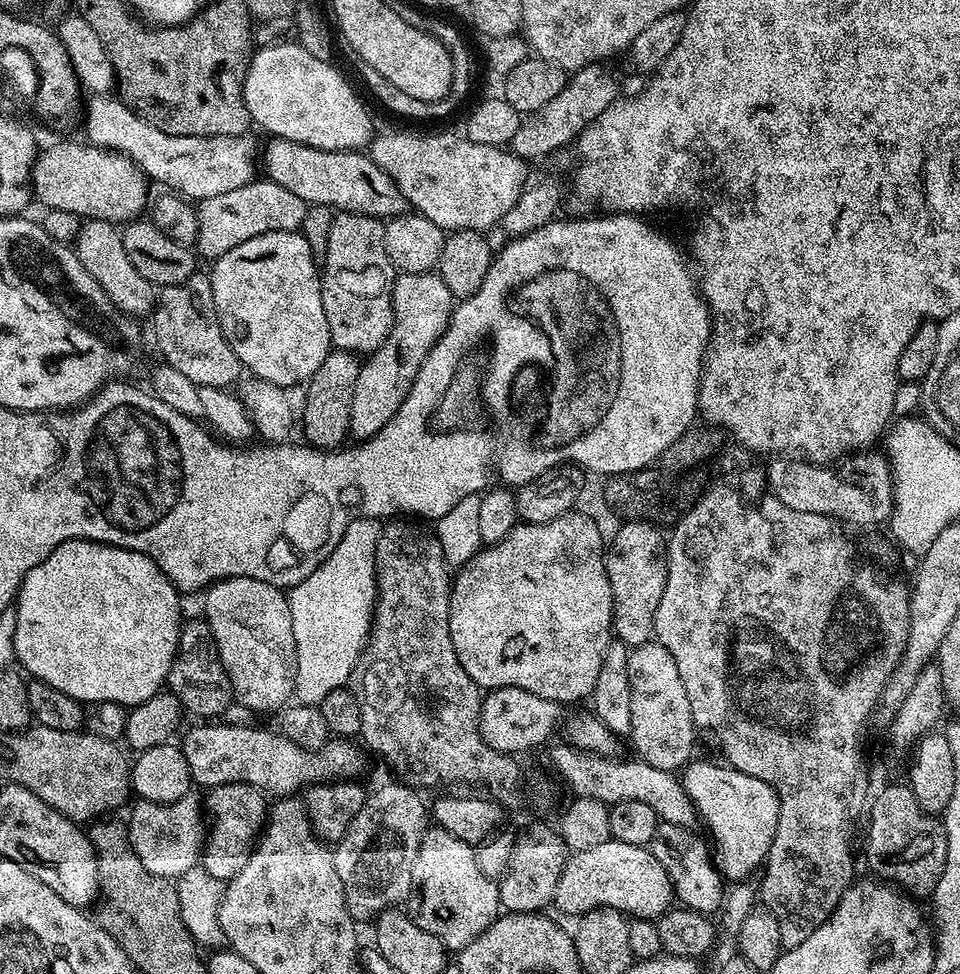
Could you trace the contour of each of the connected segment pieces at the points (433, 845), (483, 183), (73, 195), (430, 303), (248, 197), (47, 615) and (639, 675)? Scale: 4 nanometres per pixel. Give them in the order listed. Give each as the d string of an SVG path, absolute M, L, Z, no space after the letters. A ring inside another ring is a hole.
M435 826L429 827L418 846L418 858L414 858L412 887L414 895L410 900L410 915L413 922L422 926L426 934L434 934L434 938L444 943L445 949L452 954L459 954L466 946L470 946L470 942L474 942L478 934L485 932L502 912L497 881L486 878L486 874L478 870L476 848Z
M384 132L375 137L370 145L370 155L372 161L382 169L385 174L394 182L394 186L398 186L398 190L402 190L404 197L408 199L409 205L421 216L430 219L435 226L444 229L445 233L457 232L458 230L474 230L475 232L487 233L488 228L492 228L503 221L505 214L510 210L510 206L514 206L514 202L518 202L518 198L522 194L526 181L529 179L529 165L521 156L515 156L510 150L503 147L495 148L494 146L482 146L478 142L470 142L463 135L455 136L452 132L436 132L433 136L420 137L416 132Z
M52 144L41 151L32 167L30 192L48 208L56 212L69 212L84 220L105 220L123 226L137 219L149 207L149 181L144 171L128 156L97 148L95 144Z
M435 271L399 273L390 284L391 300L392 329L388 336L386 332L381 339L378 350L361 363L356 383L350 432L360 442L376 436L378 430L382 430L382 426L386 426L386 422L398 414L398 406L406 402L422 362L426 362L433 344L448 328L448 319L452 317L454 307L452 291Z
M257 178L238 190L229 190L226 194L199 201L196 208L198 238L195 251L201 257L209 256L209 261L215 262L222 254L234 250L234 246L250 242L250 238L258 238L267 232L297 231L302 226L302 218L306 218L307 209L308 205L298 198L298 194L290 194L290 190L270 179Z
M67 540L53 550L46 559L38 562L34 570L24 575L20 582L20 590L16 593L14 607L16 610L16 625L14 626L14 660L32 680L46 682L54 690L62 690L72 700L78 700L91 706L101 702L118 703L131 706L146 702L146 698L155 696L165 687L171 664L180 651L181 593L168 581L168 575L157 564L142 552L132 552L128 548L116 548L112 544L96 544L93 540Z
M649 642L640 644L628 653L628 672L630 686L630 743L636 747L635 755L650 766L658 766L658 770L679 773L693 759L692 747L696 744L698 729L690 714L690 702L686 698L686 689L682 686L682 677L678 674L678 666L674 666L674 658L670 658L670 650L666 646Z

